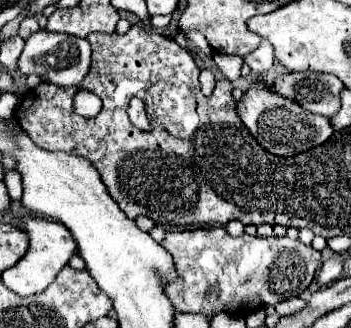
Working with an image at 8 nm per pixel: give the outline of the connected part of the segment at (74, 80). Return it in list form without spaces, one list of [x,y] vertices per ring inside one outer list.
[[[38,30],[34,32],[24,46],[24,52],[18,60],[18,70],[22,74],[38,74],[44,82],[56,84],[56,86],[80,86],[82,80],[88,74],[90,66],[90,46],[88,40],[70,36],[70,34],[56,34],[56,32],[46,32]]]

